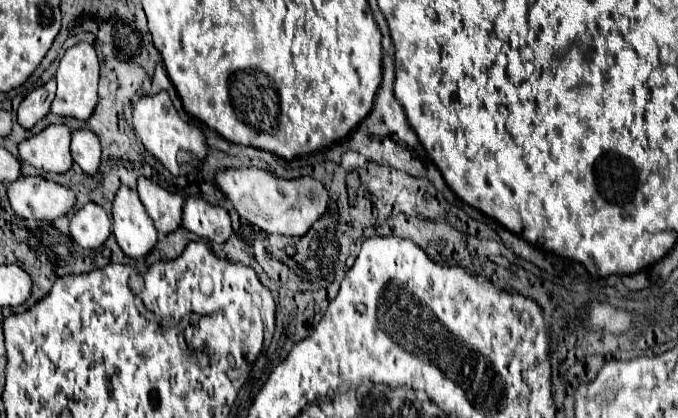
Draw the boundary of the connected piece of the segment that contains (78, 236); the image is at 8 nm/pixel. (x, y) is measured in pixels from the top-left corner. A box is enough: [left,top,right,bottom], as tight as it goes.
[69,202,111,248]

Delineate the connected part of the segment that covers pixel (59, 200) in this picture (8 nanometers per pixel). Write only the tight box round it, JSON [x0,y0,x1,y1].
[7,176,75,220]

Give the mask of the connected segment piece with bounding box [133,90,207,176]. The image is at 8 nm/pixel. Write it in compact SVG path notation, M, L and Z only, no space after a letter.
M163 90L163 92L157 92L155 96L141 96L139 102L135 104L133 108L133 128L137 132L137 136L141 138L143 146L147 152L151 152L157 160L163 162L163 166L171 172L171 174L189 174L197 164L197 160L201 162L205 158L205 134L195 128L195 126L189 126L185 124L169 94Z

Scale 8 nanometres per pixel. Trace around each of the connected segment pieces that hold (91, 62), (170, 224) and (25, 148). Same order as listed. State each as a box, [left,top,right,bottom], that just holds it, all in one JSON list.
[[51,42,99,120],[137,176,181,234],[19,124,73,172]]

